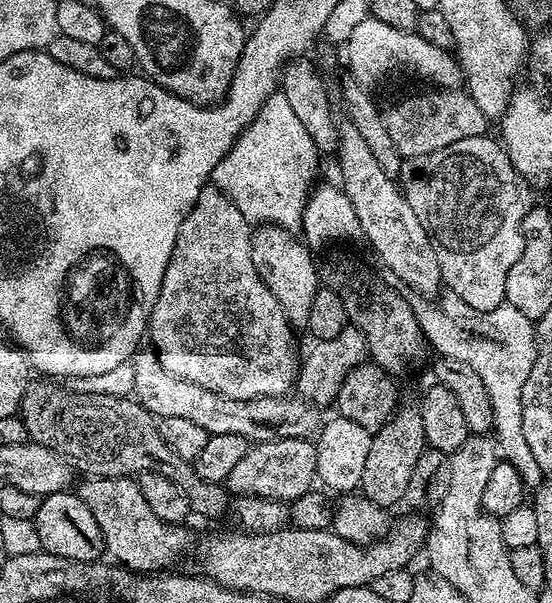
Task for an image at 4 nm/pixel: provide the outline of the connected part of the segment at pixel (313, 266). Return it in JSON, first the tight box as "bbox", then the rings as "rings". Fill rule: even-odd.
{"bbox":[251,225,320,329],"rings":[[[259,225],[251,232],[251,252],[253,269],[269,287],[269,293],[277,297],[281,309],[287,314],[287,320],[296,329],[306,328],[309,321],[309,308],[313,306],[313,297],[317,297],[320,284],[320,268],[313,256],[312,248],[298,234],[270,225]]]}

